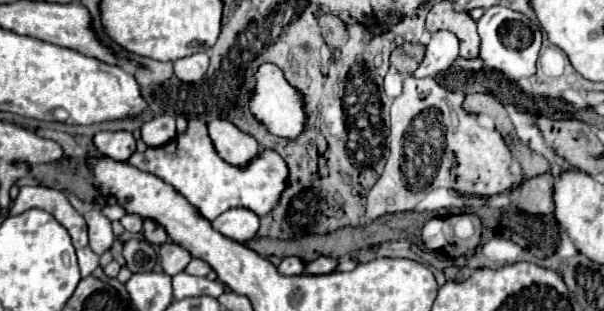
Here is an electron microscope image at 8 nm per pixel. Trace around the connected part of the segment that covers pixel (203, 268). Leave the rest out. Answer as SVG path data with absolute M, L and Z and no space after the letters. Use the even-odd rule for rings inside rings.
M193 259L193 261L187 265L185 271L191 273L191 275L209 275L211 265L209 265L207 261L203 261L203 259Z

